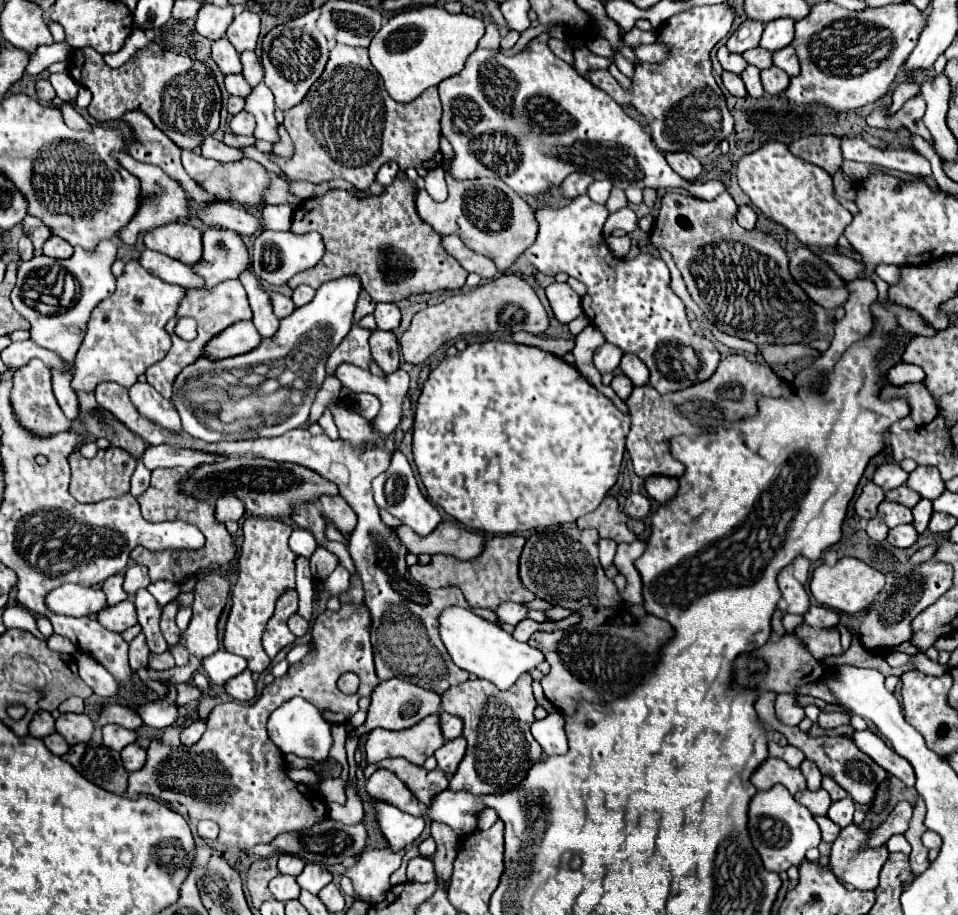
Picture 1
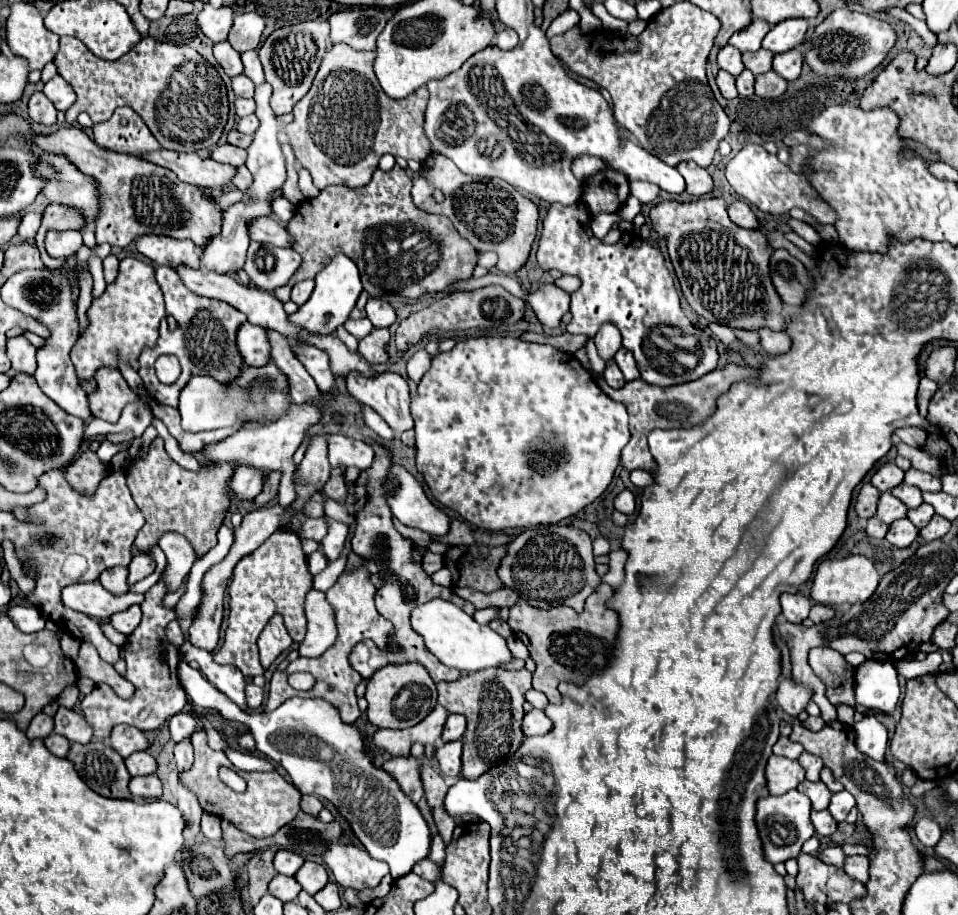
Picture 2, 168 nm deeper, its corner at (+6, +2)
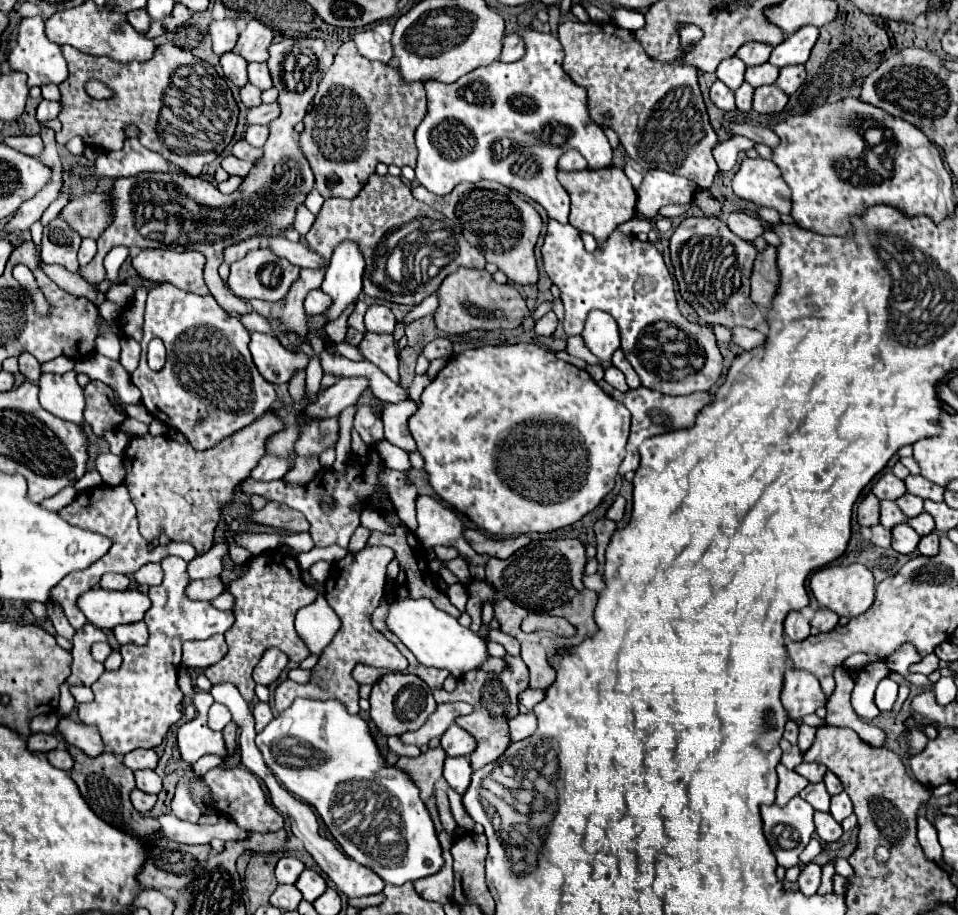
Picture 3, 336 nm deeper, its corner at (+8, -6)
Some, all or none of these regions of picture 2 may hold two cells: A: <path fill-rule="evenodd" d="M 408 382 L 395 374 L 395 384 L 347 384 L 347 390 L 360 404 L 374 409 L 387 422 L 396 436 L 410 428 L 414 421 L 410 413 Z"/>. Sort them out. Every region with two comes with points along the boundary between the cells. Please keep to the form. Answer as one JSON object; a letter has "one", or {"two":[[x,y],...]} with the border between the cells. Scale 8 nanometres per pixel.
{"A":"one"}

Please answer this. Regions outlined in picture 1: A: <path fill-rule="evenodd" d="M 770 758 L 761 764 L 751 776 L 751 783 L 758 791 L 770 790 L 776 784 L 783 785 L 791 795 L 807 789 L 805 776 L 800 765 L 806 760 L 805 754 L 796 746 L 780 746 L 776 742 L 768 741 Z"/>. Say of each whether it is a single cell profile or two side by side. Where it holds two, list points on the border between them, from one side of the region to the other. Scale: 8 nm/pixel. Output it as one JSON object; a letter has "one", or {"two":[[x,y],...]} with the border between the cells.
{"A":{"two":[[770,757],[778,757],[792,767],[799,767]]}}

